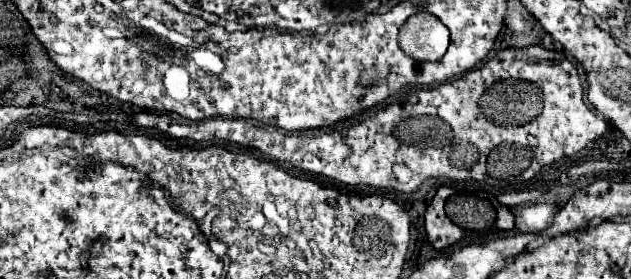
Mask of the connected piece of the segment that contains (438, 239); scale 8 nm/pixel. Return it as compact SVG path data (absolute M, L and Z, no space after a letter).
M441 187L425 213L425 229L435 249L447 249L463 239L463 229L445 215L445 201L455 193L451 187Z

